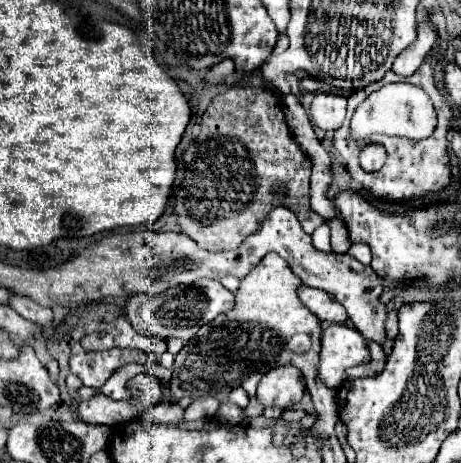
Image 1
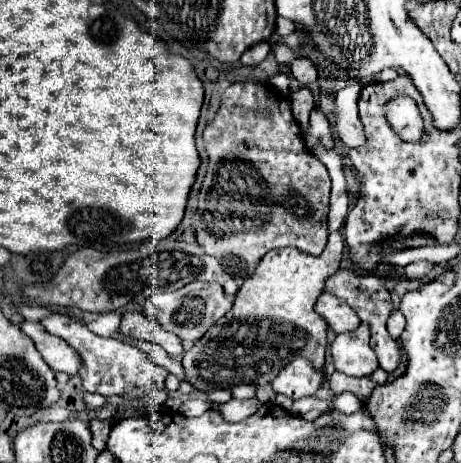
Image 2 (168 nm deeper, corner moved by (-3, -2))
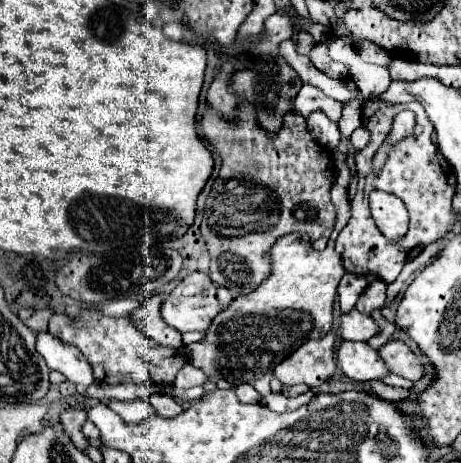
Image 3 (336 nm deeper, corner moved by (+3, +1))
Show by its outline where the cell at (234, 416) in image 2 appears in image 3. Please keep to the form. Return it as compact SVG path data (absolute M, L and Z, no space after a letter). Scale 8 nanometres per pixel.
M238 384L236 394L238 394L238 400L244 402L244 404L256 404L262 398L250 384Z

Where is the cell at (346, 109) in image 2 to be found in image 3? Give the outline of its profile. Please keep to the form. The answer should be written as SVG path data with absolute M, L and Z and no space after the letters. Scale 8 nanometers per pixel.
M362 126L362 128L354 130L354 134L352 134L350 142L352 142L352 146L354 146L356 150L362 150L362 148L366 148L366 144L370 142L370 132Z

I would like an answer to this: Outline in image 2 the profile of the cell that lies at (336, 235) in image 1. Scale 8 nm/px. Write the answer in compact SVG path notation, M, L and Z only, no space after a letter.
M332 233L324 251L320 255L302 253L296 247L282 247L268 251L256 265L254 273L244 281L244 285L236 293L236 301L232 311L222 317L214 327L210 327L190 351L184 353L182 365L186 371L186 381L196 387L198 391L214 391L214 389L230 389L234 385L242 383L254 383L258 385L258 401L260 403L274 403L274 393L268 389L268 381L288 365L288 361L294 359L306 359L314 365L314 369L326 379L324 369L324 351L326 351L326 321L314 311L316 297L324 291L324 281L328 273L336 271L340 267L344 253L344 239L340 233Z

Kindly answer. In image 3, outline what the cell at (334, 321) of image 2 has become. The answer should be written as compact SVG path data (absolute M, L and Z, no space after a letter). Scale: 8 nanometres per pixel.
M354 308L350 314L340 318L340 336L344 340L370 340L380 332L380 326L368 314L358 314Z

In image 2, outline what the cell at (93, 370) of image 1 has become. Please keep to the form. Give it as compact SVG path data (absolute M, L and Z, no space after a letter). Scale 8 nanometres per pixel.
M52 313L46 319L42 319L40 323L48 333L62 337L68 345L72 345L80 353L82 367L84 367L84 371L80 371L80 377L82 377L82 387L86 391L108 397L108 395L120 395L128 387L142 387L146 391L164 389L164 379L168 377L168 371L162 365L156 365L154 361L150 361L150 357L142 349L138 349L130 343L122 343L112 337L108 337L108 339L98 337L86 325L78 323L76 319L72 319L68 315L62 315L62 313Z

